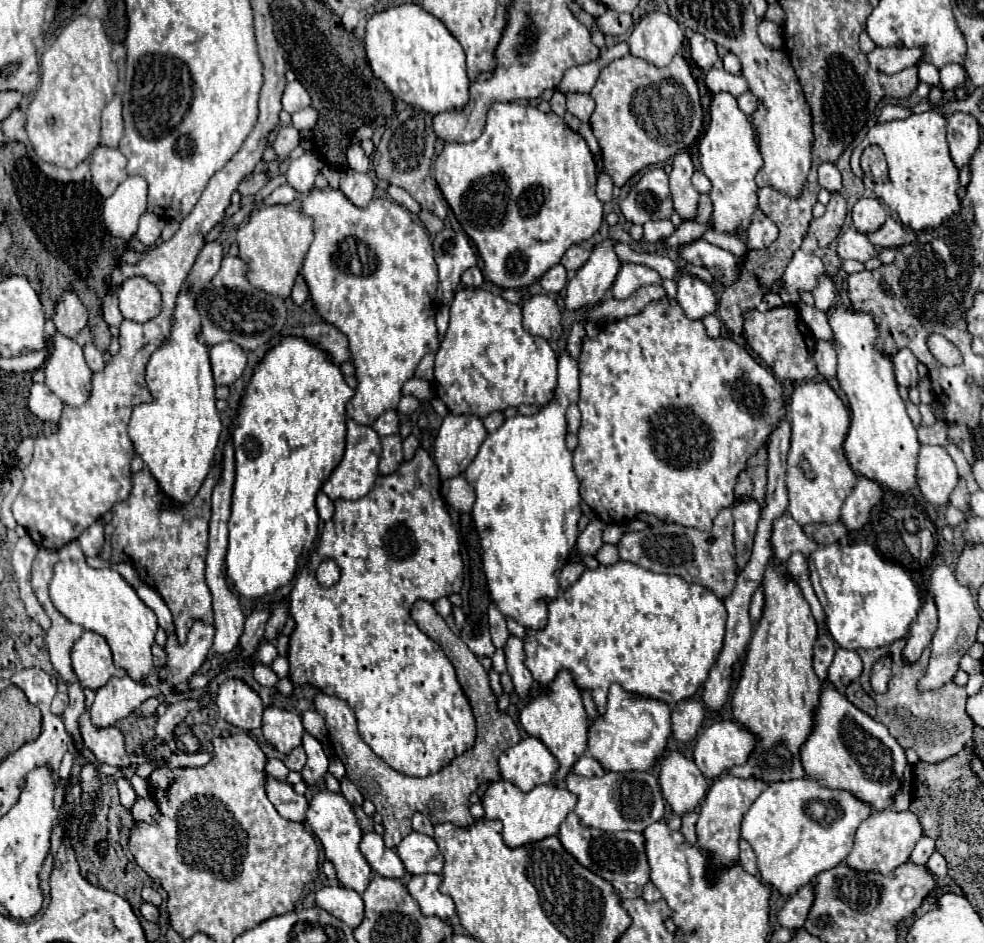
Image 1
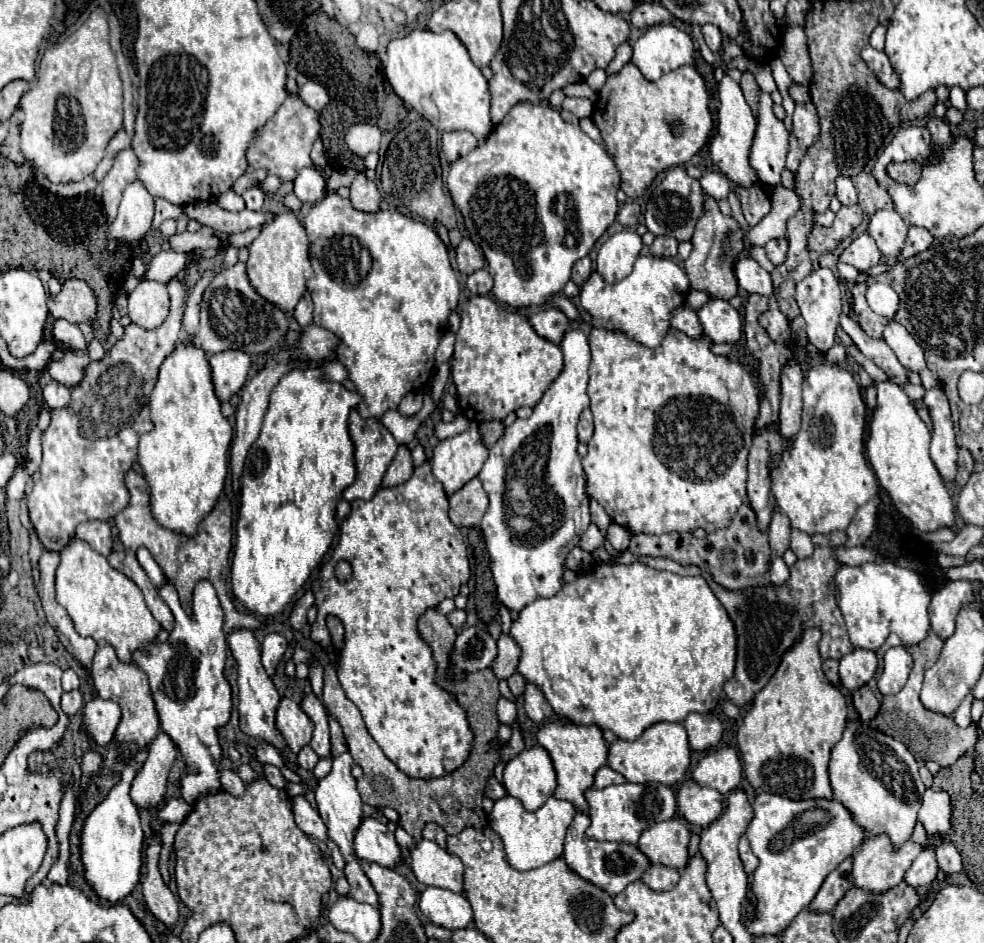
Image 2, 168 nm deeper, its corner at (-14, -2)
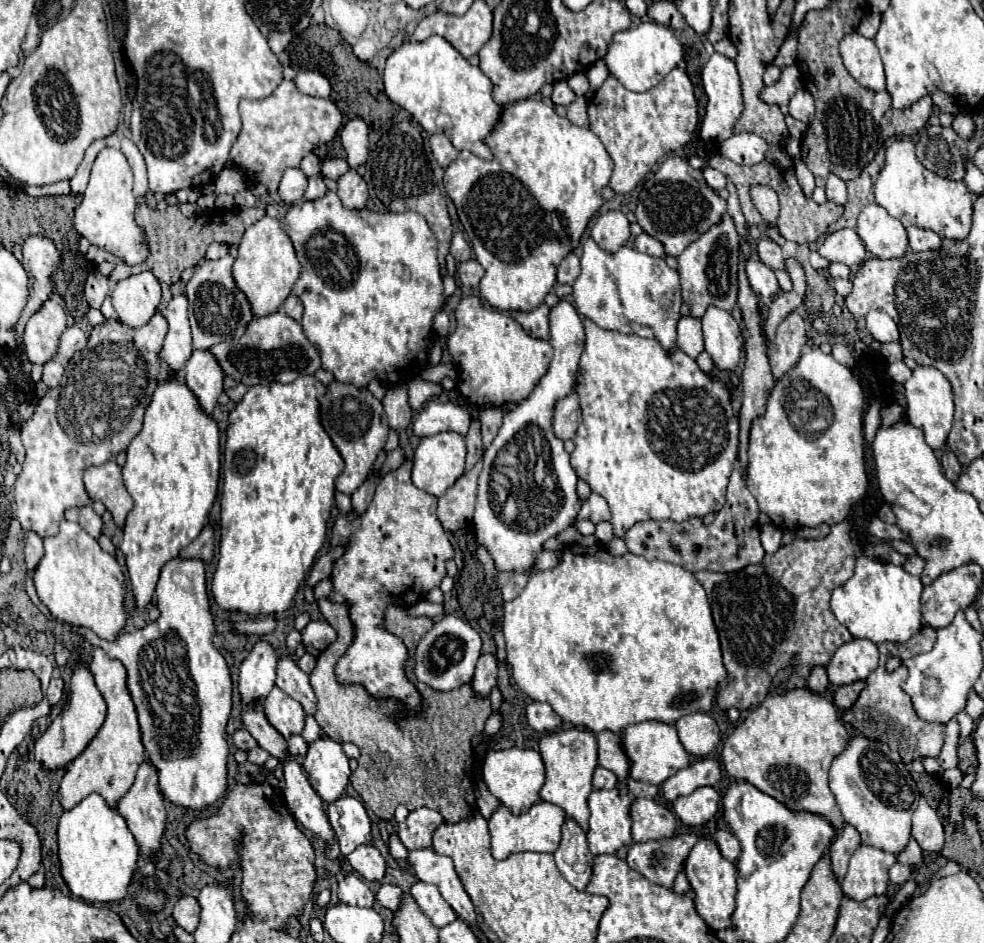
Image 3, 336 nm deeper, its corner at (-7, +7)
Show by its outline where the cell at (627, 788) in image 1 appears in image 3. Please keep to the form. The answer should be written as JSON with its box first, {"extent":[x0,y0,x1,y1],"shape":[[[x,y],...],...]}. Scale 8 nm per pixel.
{"extent":[587,779,659,855],"shape":[[[629,779],[629,793],[627,795],[619,795],[617,789],[611,791],[593,791],[589,795],[589,809],[591,809],[591,819],[589,819],[589,833],[587,833],[587,843],[593,855],[601,855],[601,853],[615,853],[619,847],[623,845],[631,845],[633,837],[631,837],[631,815],[629,815],[629,807],[633,803],[633,799],[637,797],[657,797],[659,789],[655,785],[643,783],[643,781],[635,781]]]}

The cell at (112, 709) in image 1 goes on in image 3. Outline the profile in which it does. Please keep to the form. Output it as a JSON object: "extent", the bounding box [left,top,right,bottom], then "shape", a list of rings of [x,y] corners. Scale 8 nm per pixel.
{"extent":[33,657,107,771],"shape":[[[77,657],[73,663],[73,675],[69,681],[69,693],[67,693],[67,701],[63,705],[63,711],[49,723],[45,733],[35,741],[35,747],[33,747],[35,761],[45,771],[65,769],[73,759],[77,759],[85,751],[89,741],[97,735],[97,731],[101,729],[101,725],[105,721],[105,709],[107,709],[105,699],[99,693],[85,659]]]}

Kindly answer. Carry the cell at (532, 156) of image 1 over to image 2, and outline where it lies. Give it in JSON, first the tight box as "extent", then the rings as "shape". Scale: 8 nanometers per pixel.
{"extent":[448,102,620,308],"shape":[[[520,102],[516,104],[506,118],[492,130],[492,134],[488,136],[486,144],[474,148],[470,154],[462,156],[460,160],[452,162],[450,166],[450,174],[448,174],[448,190],[452,194],[454,204],[460,208],[462,216],[464,216],[464,224],[466,230],[470,234],[470,238],[480,244],[486,260],[488,260],[488,268],[492,272],[494,278],[494,288],[492,294],[496,300],[514,306],[514,308],[522,308],[522,306],[538,306],[544,304],[552,294],[558,294],[566,282],[570,280],[570,270],[572,264],[580,258],[584,258],[596,244],[596,240],[608,230],[608,226],[614,222],[616,212],[618,212],[618,200],[616,200],[616,192],[620,188],[620,174],[612,162],[612,158],[606,154],[606,150],[596,144],[588,134],[584,134],[580,130],[580,126],[574,126],[570,122],[564,122],[560,118],[560,112],[550,108],[550,106],[540,106],[540,104],[530,104],[530,102]]]}

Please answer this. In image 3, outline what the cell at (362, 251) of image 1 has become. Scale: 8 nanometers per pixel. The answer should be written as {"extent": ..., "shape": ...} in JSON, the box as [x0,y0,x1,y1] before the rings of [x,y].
{"extent":[283,193,445,387],"shape":[[[327,193],[321,199],[315,201],[303,201],[301,207],[299,203],[293,205],[283,221],[285,233],[289,235],[289,239],[293,241],[293,247],[297,251],[297,259],[303,265],[301,277],[293,287],[293,293],[301,299],[303,303],[303,319],[301,319],[301,327],[305,331],[305,337],[319,349],[321,355],[321,369],[329,371],[337,381],[341,383],[351,383],[355,387],[367,387],[367,383],[371,379],[379,379],[383,385],[399,385],[399,383],[407,383],[411,379],[415,379],[427,365],[427,343],[429,337],[433,335],[433,317],[435,311],[439,307],[445,305],[445,295],[443,295],[443,281],[439,275],[439,263],[437,263],[437,239],[433,235],[433,231],[429,229],[427,221],[423,215],[415,213],[415,211],[407,211],[407,213],[377,213],[377,211],[369,211],[369,209],[361,209],[361,211],[351,211],[345,209],[341,199],[335,193]]]}

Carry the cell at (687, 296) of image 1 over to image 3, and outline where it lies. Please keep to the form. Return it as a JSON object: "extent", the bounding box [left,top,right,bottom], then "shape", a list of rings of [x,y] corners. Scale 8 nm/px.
{"extent":[701,307,743,371],"shape":[[[709,307],[701,323],[703,323],[705,351],[713,359],[715,367],[721,371],[735,371],[741,359],[743,335],[733,315],[729,315],[723,309]]]}

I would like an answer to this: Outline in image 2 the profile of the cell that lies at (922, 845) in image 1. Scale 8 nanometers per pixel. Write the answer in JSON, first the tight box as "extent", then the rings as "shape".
{"extent":[904,848,938,888],"shape":[[[926,848],[926,850],[914,860],[914,864],[910,866],[910,870],[906,872],[904,882],[910,884],[910,886],[914,886],[914,888],[928,886],[928,884],[936,878],[936,872],[938,872],[938,864],[936,864],[934,848]]]}

